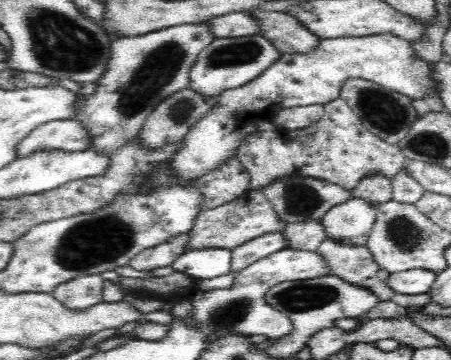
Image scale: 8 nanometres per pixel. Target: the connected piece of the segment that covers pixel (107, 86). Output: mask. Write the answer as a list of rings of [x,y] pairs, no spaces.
[[[204,22],[196,24],[183,24],[169,26],[160,30],[150,31],[148,34],[122,37],[112,42],[110,59],[106,66],[106,74],[97,82],[95,93],[86,96],[84,106],[76,114],[74,119],[84,123],[90,141],[92,141],[91,153],[109,156],[119,149],[127,140],[134,138],[142,130],[149,113],[155,110],[166,97],[188,87],[190,82],[190,70],[198,56],[214,40],[214,33],[210,25]]]

